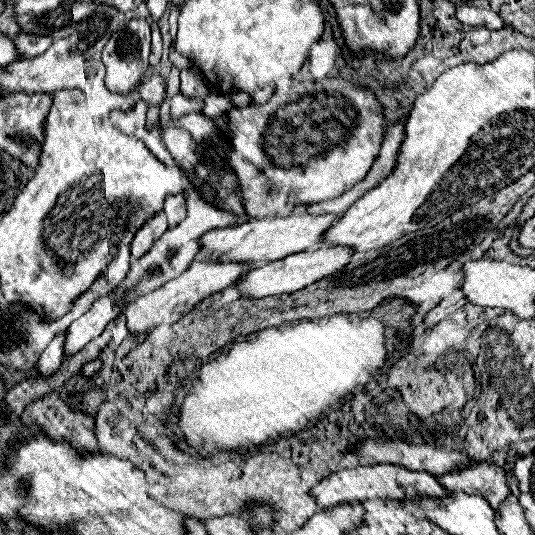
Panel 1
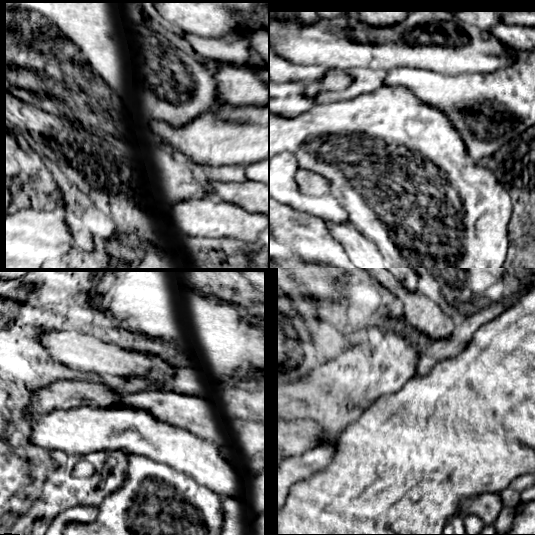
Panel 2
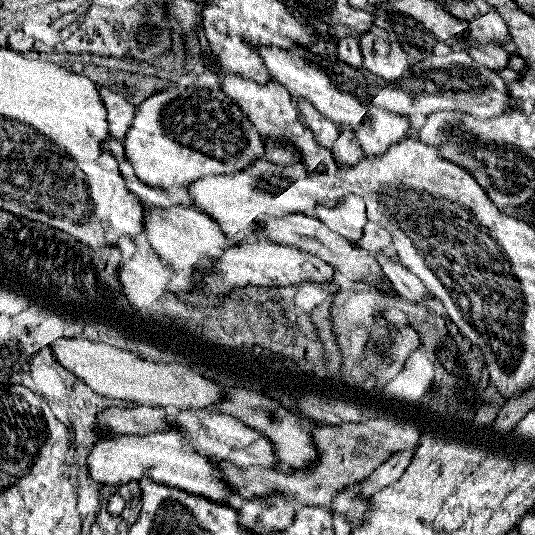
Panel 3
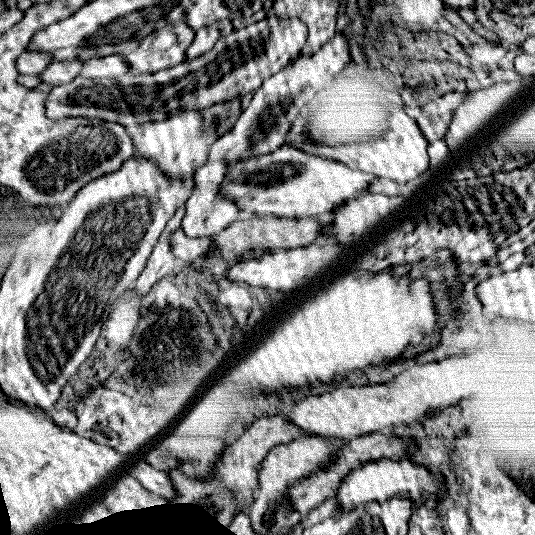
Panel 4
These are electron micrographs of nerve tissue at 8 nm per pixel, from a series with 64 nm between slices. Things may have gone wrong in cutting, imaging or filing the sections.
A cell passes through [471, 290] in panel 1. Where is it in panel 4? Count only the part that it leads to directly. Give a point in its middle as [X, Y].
[525, 294]

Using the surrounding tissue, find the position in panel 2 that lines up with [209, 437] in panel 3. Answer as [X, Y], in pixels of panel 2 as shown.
[189, 417]

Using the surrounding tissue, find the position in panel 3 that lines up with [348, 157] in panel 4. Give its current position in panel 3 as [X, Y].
[196, 163]

